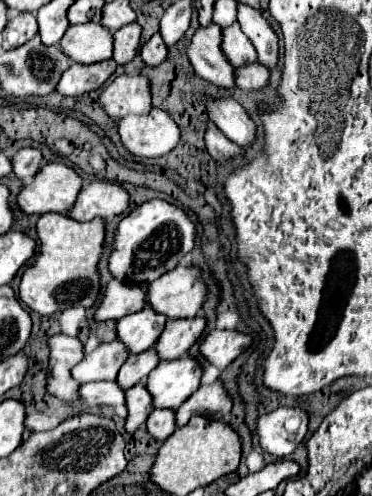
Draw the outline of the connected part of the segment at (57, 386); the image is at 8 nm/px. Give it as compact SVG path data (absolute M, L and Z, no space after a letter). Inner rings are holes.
M53 335L47 341L49 365L47 365L47 393L59 397L65 403L77 403L77 381L71 377L71 369L83 359L83 345L77 337Z

